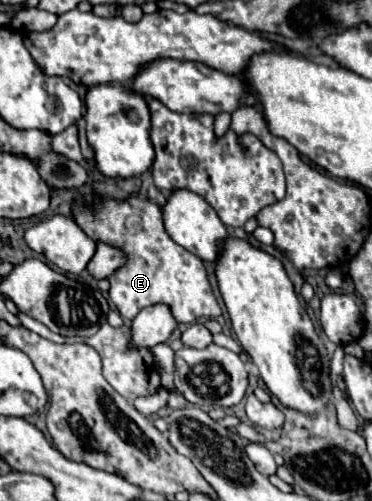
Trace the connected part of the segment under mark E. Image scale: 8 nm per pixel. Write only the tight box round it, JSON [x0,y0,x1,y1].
[73,198,221,324]

